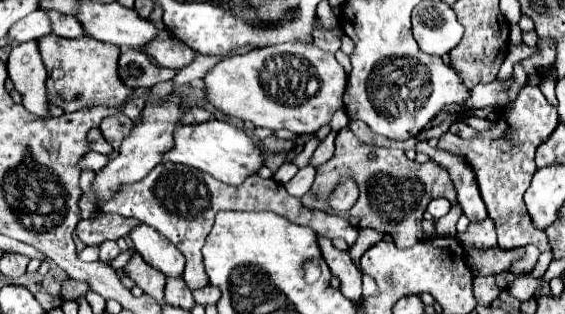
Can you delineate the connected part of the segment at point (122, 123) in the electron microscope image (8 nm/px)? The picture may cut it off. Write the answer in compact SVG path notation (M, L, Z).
M122 112L104 118L102 124L100 124L100 130L102 130L104 138L112 144L114 150L120 148L120 144L124 142L126 134L132 132L132 128L134 128L134 122L132 122L128 116L124 116Z

